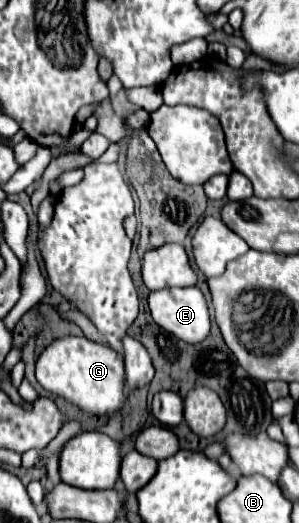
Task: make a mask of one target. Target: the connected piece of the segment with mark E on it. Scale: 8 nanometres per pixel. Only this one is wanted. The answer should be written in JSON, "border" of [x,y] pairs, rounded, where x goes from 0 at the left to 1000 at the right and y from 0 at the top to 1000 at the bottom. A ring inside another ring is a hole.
{"border":[[[619,549],[619,553],[532,553],[498,560],[498,591],[518,618],[545,629],[559,629],[572,641],[625,652],[625,656],[672,656],[706,637],[706,610],[699,610],[699,587],[686,576],[686,564],[659,549]]]}

